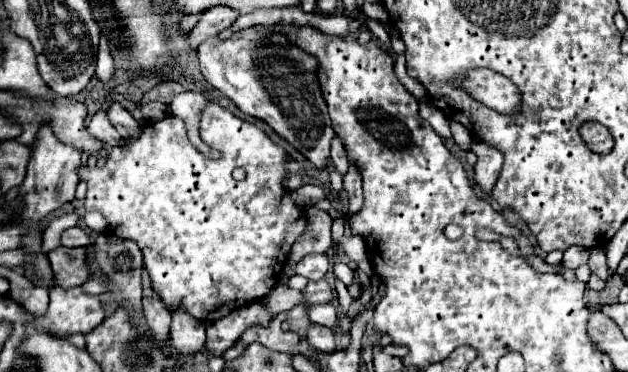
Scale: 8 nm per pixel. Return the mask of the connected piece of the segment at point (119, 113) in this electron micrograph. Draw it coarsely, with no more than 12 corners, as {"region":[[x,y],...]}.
{"region":[[112,103],[110,123],[124,139],[134,139],[142,131],[140,123]]}

